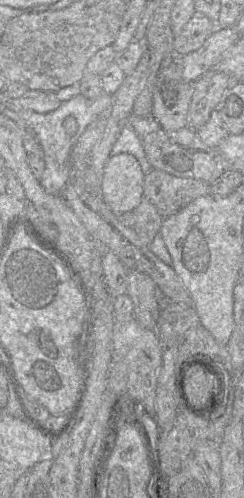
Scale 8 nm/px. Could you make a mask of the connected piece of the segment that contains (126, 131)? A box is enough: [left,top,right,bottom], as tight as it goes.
[111,115,160,174]

